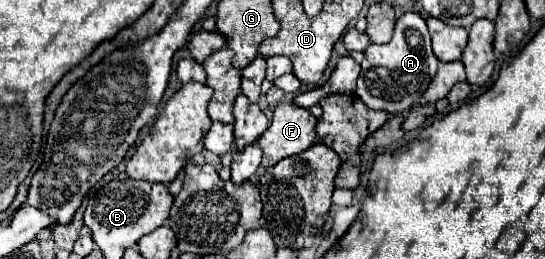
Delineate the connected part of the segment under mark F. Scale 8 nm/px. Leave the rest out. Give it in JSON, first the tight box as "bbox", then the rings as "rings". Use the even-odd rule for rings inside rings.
{"bbox":[259,104,315,168],"rings":[[[277,104],[269,128],[259,136],[263,150],[263,168],[275,166],[279,160],[299,154],[315,144],[315,116],[295,104]]]}

